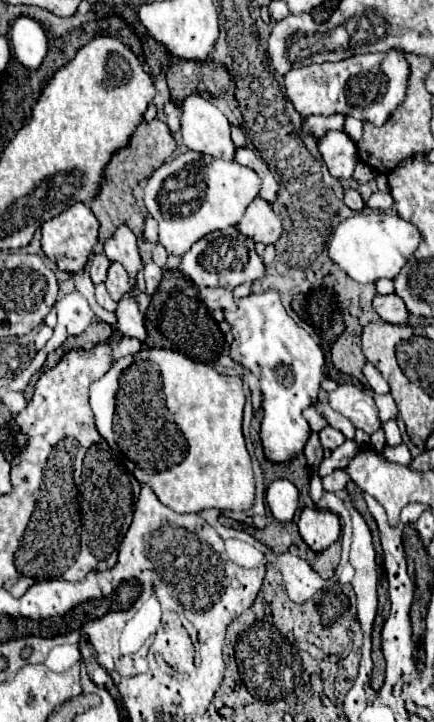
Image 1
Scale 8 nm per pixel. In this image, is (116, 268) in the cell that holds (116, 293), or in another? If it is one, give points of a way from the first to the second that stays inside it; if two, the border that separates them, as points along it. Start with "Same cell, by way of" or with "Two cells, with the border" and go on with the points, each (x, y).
Same cell, by way of (122, 279)

